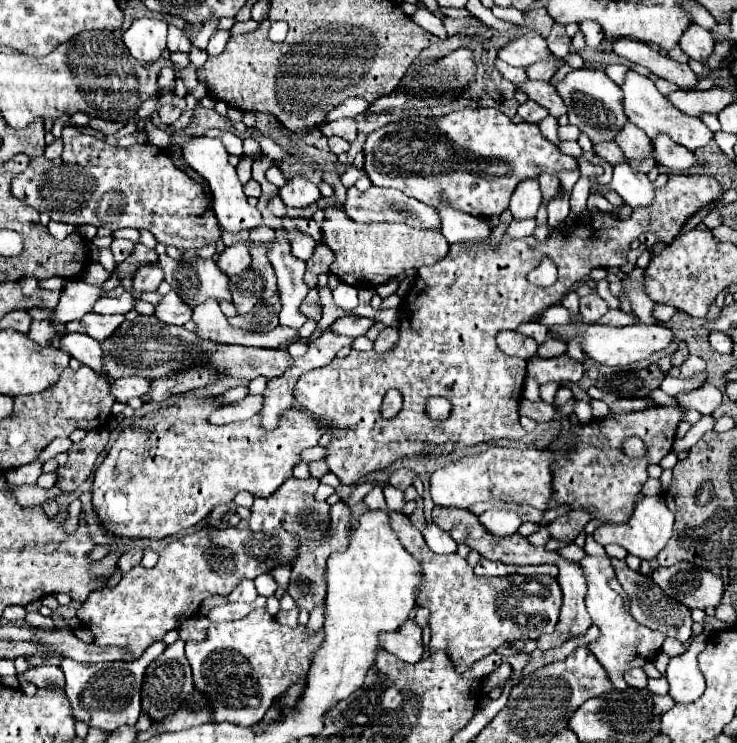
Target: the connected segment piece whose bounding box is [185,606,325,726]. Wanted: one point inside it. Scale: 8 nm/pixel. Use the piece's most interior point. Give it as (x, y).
(242, 666)

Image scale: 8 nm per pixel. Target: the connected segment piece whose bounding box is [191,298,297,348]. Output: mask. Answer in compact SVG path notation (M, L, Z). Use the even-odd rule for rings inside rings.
M205 300L193 308L191 320L195 322L195 334L205 340L221 344L241 344L257 348L277 348L281 342L297 336L297 330L287 326L277 326L269 332L251 332L243 328L233 328L227 322L227 316L219 310L217 300Z

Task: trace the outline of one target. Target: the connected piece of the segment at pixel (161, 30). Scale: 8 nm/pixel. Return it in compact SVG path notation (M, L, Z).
M139 18L123 32L123 42L131 56L139 62L155 62L167 44L167 22L155 18Z

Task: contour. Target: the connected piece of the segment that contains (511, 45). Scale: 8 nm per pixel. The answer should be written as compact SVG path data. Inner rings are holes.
M527 30L519 38L509 40L503 48L499 48L497 56L511 66L527 68L537 60L545 60L551 56L545 38L537 30Z

